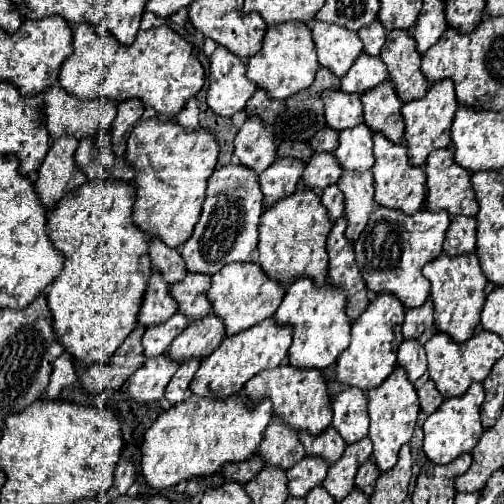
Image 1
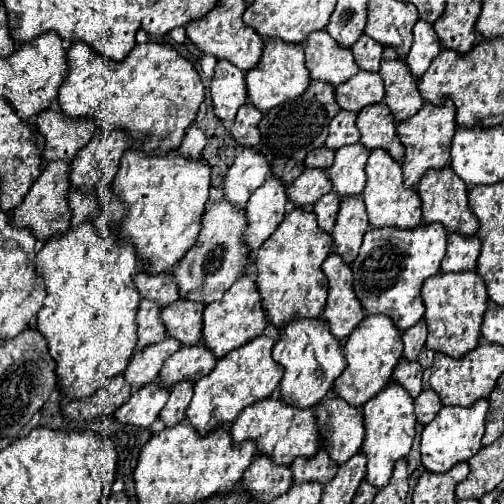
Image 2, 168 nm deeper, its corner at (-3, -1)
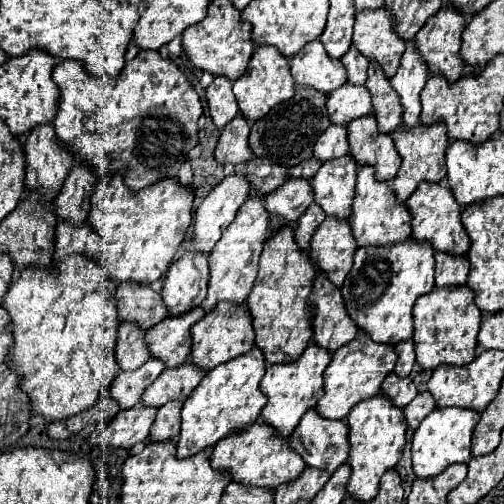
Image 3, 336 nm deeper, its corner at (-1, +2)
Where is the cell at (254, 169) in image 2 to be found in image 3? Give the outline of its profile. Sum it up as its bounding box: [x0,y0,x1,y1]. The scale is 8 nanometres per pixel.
[195,173,251,251]

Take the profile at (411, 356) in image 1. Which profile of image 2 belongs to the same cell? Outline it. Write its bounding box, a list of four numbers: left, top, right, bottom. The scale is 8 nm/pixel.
[393,360,421,398]

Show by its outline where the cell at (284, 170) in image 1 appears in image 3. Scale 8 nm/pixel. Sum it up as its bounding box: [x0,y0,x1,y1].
[201,197,269,311]

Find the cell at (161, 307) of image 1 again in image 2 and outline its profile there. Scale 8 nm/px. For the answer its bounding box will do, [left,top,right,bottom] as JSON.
[137,300,165,352]

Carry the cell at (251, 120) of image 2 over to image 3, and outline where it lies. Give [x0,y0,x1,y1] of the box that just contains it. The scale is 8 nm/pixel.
[215,115,253,165]

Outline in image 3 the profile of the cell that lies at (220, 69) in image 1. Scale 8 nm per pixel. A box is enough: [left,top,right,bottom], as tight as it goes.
[207,77,237,129]

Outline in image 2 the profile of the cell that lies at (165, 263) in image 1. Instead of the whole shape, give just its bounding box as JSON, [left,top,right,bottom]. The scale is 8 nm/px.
[135,272,179,308]

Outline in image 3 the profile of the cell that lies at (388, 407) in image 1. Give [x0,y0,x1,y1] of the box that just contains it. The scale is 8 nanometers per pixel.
[347,395,407,503]

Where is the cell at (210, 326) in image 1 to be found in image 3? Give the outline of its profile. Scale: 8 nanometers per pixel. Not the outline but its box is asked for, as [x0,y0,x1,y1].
[141,363,205,407]

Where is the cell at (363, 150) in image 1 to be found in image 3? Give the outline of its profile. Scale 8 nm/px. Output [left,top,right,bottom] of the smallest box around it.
[311,155,357,219]

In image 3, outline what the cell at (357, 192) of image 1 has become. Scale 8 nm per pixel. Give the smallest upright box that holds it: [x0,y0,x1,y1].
[311,217,357,287]

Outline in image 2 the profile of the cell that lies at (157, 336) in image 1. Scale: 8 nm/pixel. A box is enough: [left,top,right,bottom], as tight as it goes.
[123,336,181,390]

